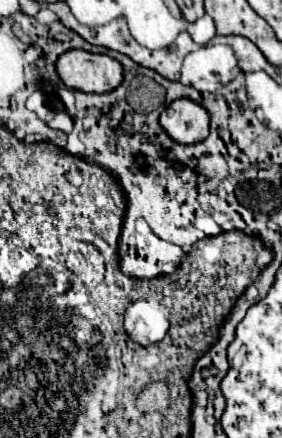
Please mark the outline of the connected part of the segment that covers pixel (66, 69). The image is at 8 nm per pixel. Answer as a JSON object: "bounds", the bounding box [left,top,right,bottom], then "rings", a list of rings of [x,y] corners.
{"bounds":[56,50,124,94],"rings":[[[84,50],[66,52],[56,68],[68,88],[92,94],[110,94],[124,80],[124,68],[118,60]]]}

